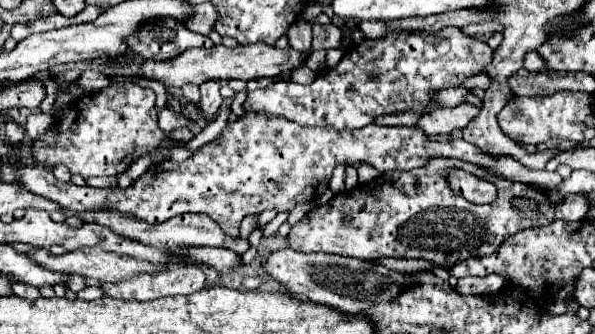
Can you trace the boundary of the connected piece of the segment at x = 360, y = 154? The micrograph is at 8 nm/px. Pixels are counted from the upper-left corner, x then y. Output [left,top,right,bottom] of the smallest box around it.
[17,115,563,237]

